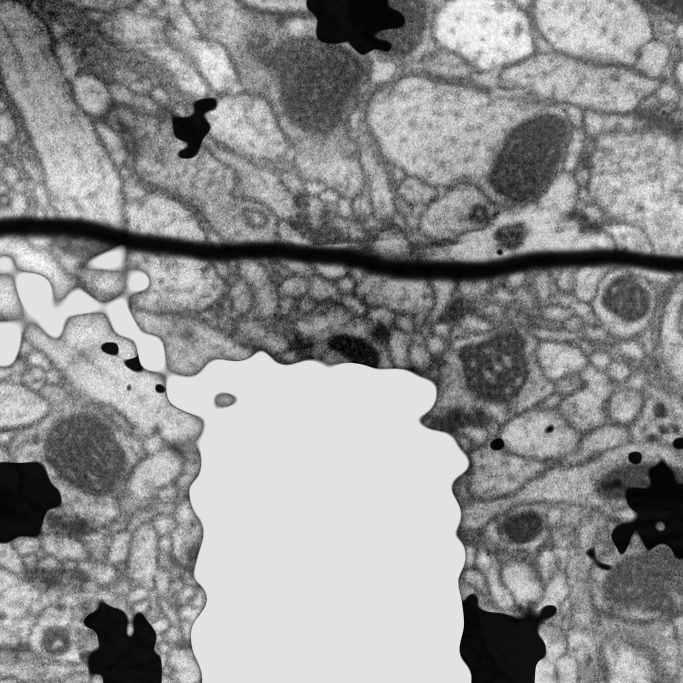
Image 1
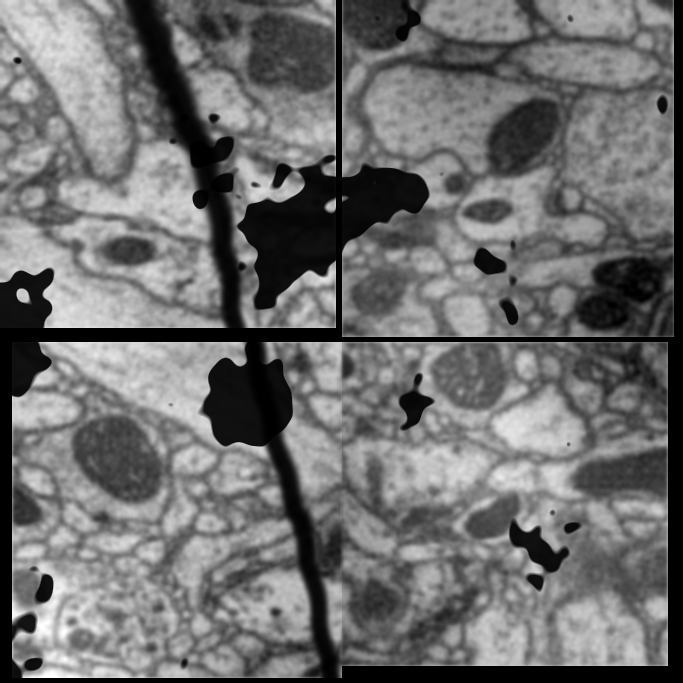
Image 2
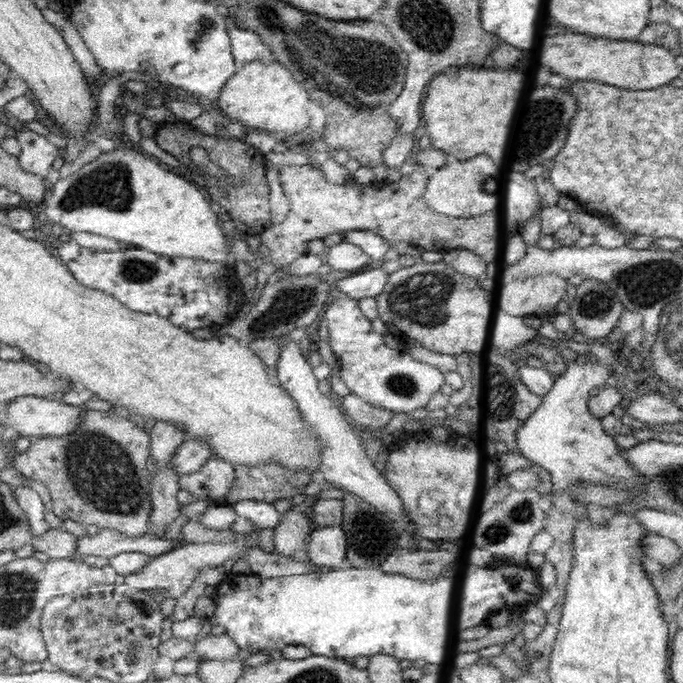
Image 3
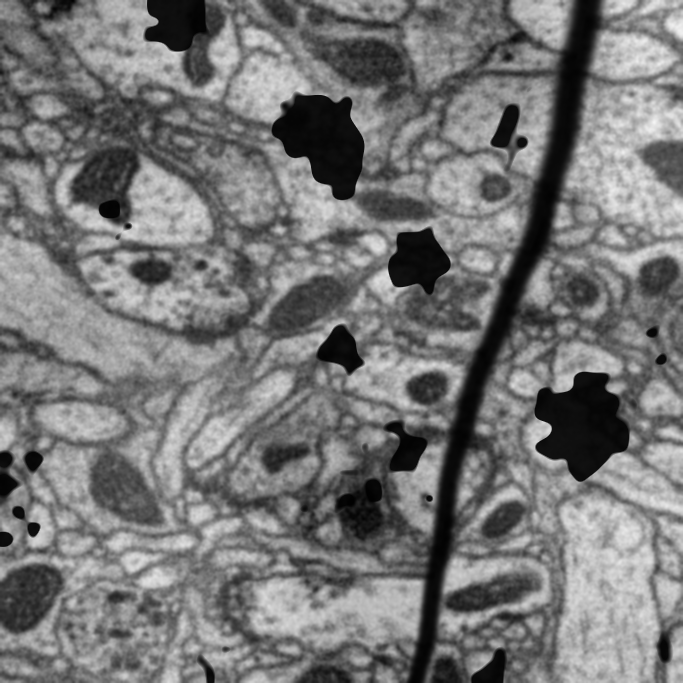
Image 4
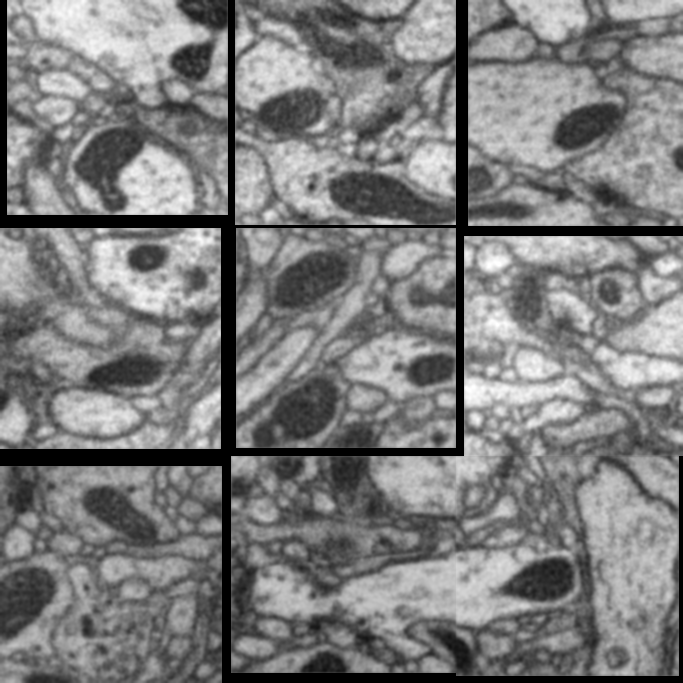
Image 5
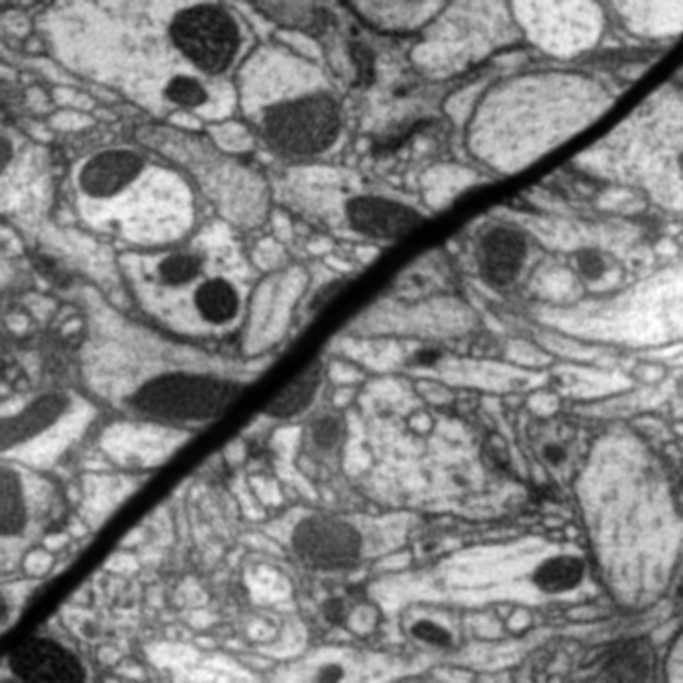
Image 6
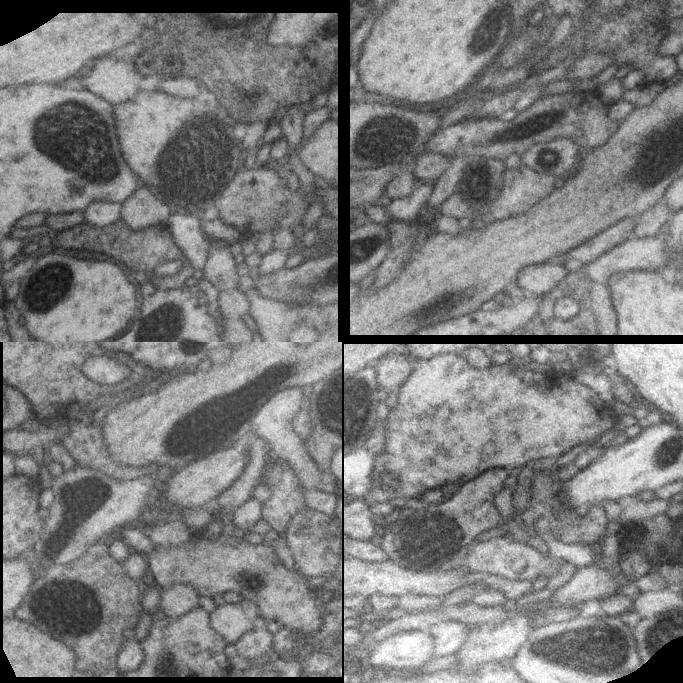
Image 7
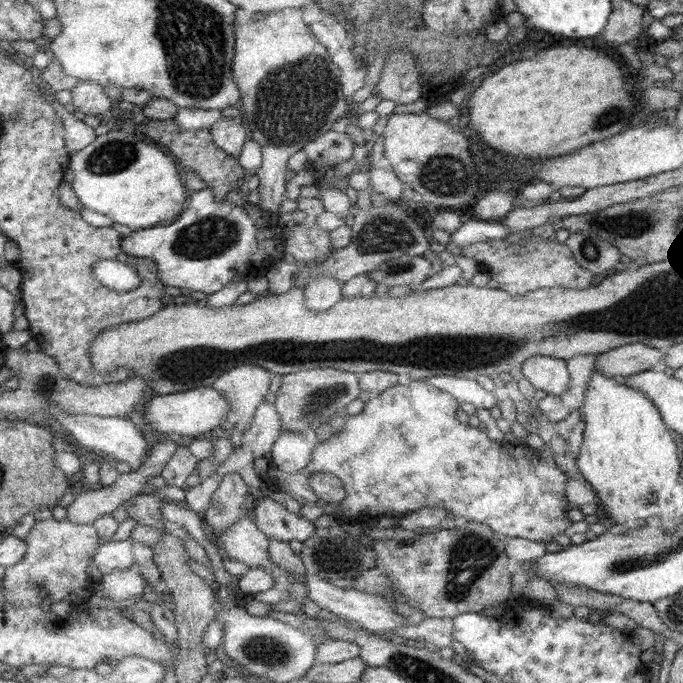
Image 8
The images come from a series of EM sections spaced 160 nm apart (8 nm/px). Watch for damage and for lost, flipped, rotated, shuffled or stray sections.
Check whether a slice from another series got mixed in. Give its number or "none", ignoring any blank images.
none

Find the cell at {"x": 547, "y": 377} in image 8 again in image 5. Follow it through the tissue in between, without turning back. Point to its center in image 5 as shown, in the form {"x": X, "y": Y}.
{"x": 531, "y": 364}

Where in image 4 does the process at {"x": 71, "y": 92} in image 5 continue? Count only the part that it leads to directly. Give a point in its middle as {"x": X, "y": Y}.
{"x": 51, "y": 107}

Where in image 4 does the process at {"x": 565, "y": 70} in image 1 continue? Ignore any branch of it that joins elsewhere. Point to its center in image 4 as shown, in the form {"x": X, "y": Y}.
{"x": 610, "y": 55}

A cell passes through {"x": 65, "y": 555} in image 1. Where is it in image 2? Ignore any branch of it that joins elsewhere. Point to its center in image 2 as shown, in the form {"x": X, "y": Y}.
{"x": 115, "y": 543}

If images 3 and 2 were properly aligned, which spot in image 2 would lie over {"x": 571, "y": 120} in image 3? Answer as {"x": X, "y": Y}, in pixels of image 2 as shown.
{"x": 572, "y": 120}

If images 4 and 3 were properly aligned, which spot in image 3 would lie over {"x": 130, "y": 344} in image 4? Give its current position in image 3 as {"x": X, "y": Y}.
{"x": 126, "y": 343}

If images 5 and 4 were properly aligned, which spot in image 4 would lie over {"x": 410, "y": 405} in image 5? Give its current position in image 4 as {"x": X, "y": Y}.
{"x": 428, "y": 418}

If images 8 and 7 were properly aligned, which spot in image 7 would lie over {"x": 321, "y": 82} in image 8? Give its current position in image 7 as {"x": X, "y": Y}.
{"x": 212, "y": 127}

